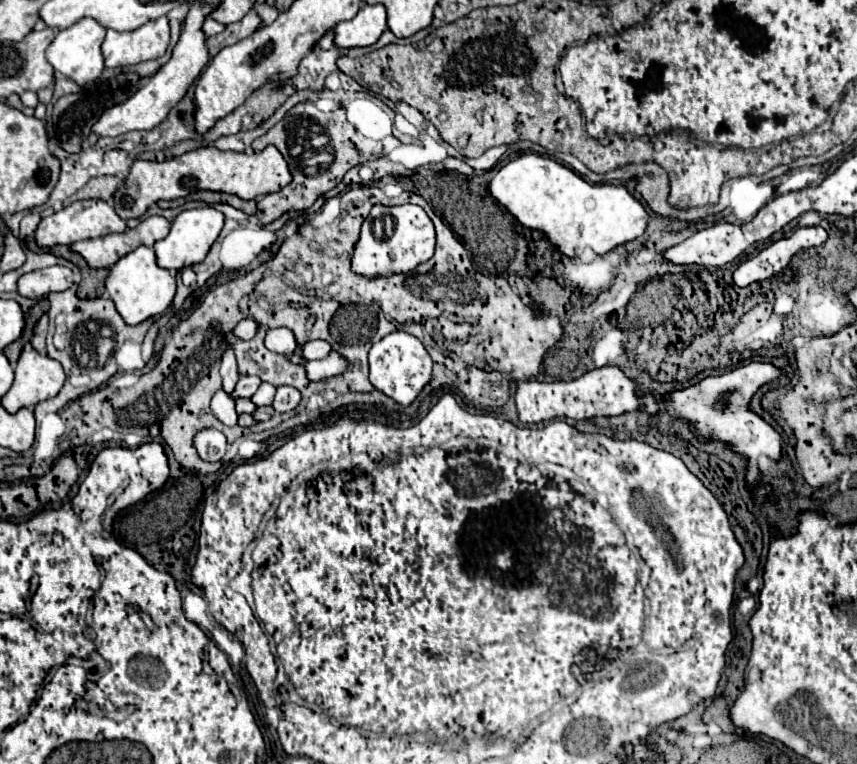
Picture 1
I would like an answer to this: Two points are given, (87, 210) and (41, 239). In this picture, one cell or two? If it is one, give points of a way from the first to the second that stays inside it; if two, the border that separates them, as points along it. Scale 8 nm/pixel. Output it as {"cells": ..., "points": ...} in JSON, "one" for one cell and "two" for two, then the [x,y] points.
{"cells":"one","points":[[64,228]]}

